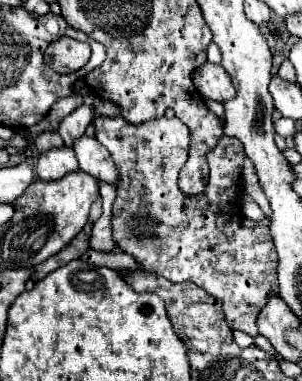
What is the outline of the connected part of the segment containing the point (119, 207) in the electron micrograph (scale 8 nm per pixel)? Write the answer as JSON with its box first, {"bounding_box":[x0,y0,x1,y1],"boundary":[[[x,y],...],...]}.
{"bounding_box":[81,116,279,336],"boundary":[[[97,116],[93,120],[95,130],[99,134],[99,142],[109,150],[113,162],[119,170],[117,198],[113,204],[113,240],[123,250],[113,254],[87,250],[81,258],[83,262],[95,266],[109,266],[113,270],[121,270],[125,266],[139,268],[157,276],[165,276],[169,282],[195,282],[209,294],[221,300],[225,320],[231,330],[241,330],[249,336],[257,336],[257,314],[263,310],[265,302],[269,302],[271,294],[279,294],[277,286],[277,252],[269,234],[269,228],[247,230],[243,226],[243,190],[241,190],[241,172],[243,172],[243,146],[237,138],[221,136],[217,146],[209,150],[207,164],[211,168],[209,182],[205,192],[201,194],[185,194],[177,184],[177,174],[189,158],[189,128],[179,118],[159,118],[143,124],[129,124],[121,116]]]}

